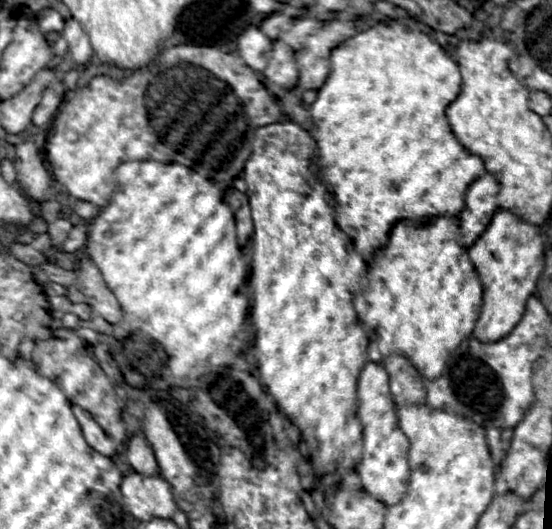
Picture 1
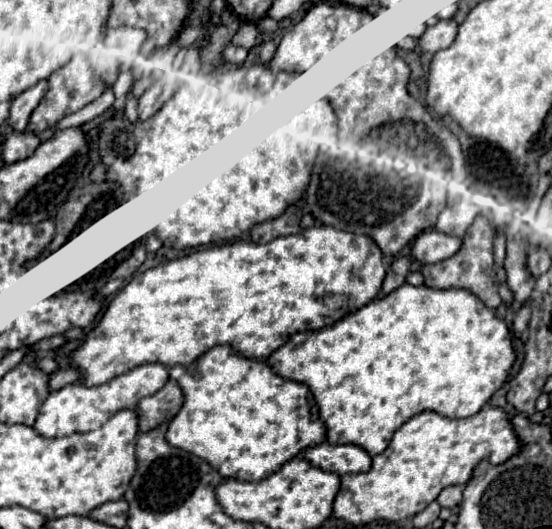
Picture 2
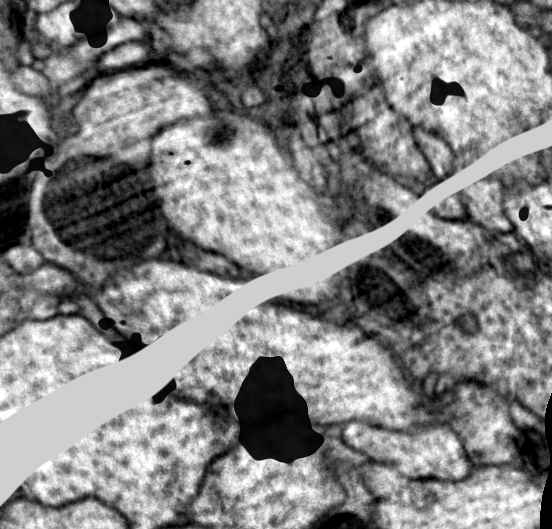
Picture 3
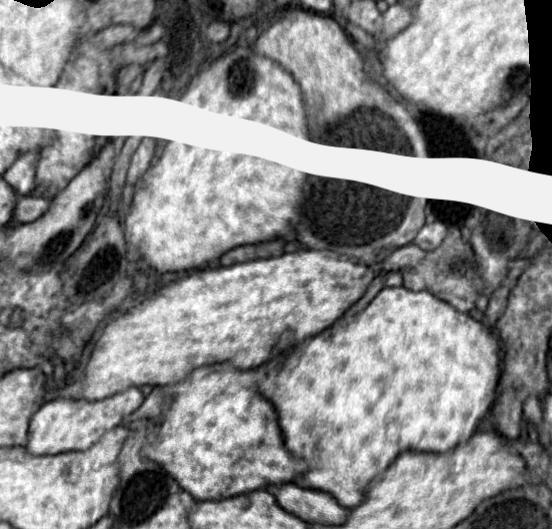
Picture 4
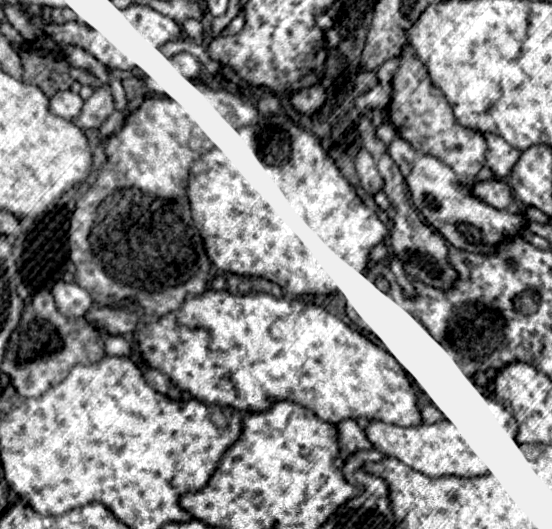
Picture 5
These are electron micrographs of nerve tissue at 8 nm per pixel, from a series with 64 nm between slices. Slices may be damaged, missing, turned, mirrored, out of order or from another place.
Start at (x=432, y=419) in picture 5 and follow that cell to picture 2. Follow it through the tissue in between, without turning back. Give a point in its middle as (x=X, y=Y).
(x=60, y=379)

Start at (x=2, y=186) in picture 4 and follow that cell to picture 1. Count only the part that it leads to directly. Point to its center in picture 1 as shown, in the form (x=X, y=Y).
(x=147, y=499)

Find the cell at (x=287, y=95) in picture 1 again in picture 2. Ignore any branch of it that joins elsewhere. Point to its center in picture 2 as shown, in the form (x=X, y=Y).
(x=395, y=276)

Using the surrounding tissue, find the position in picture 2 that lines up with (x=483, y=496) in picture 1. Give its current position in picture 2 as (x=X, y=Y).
(x=47, y=509)

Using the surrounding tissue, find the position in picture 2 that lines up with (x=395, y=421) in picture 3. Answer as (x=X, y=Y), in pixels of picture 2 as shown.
(x=112, y=370)

